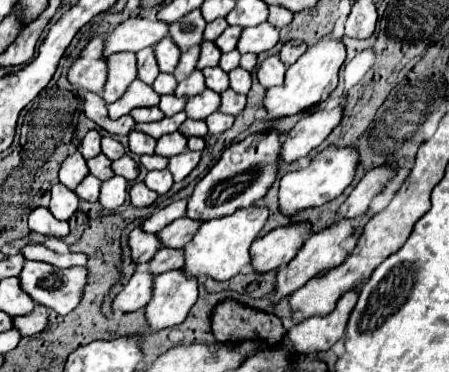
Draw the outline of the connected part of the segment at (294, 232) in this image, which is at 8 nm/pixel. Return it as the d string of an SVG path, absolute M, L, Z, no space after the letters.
M297 223L273 229L265 237L251 245L251 267L255 273L277 271L287 265L295 253L301 249L305 237L311 235L309 223Z

